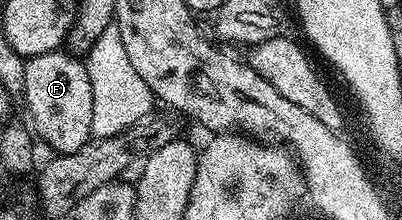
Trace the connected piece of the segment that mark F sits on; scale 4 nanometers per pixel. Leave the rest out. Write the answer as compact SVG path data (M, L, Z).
M64 50L27 57L24 61L22 99L32 119L31 131L39 139L41 136L53 148L53 153L74 154L74 150L82 150L82 146L93 139L91 119L94 99L83 59L75 60Z

